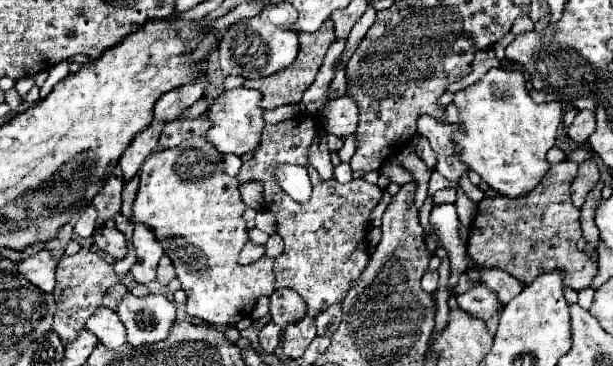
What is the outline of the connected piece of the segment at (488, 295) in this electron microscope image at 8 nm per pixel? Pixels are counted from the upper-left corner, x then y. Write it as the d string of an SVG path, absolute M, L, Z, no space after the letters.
M478 284L474 288L470 288L464 294L456 296L458 306L464 308L466 312L482 318L482 320L490 320L498 314L500 310L500 300L498 294L494 294L494 290L486 288L484 284Z

